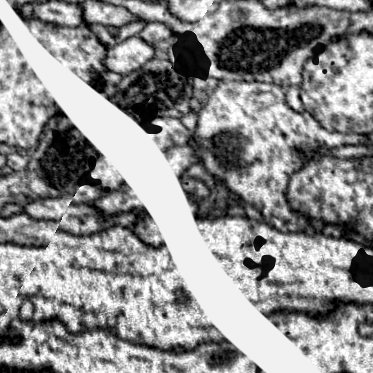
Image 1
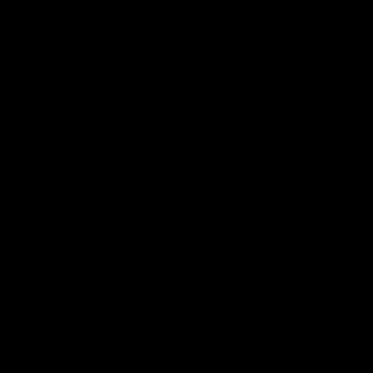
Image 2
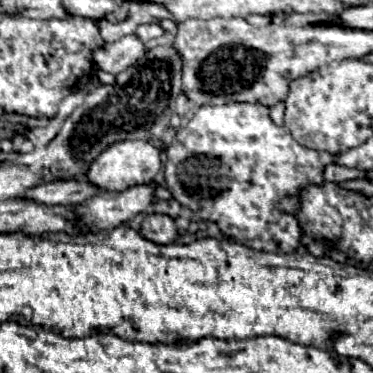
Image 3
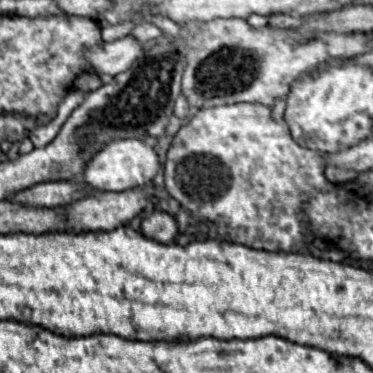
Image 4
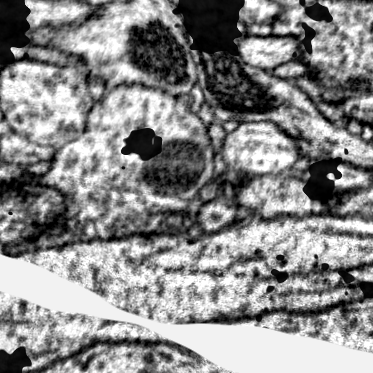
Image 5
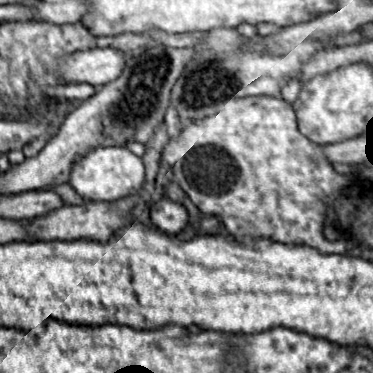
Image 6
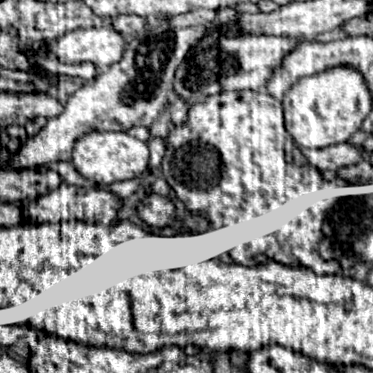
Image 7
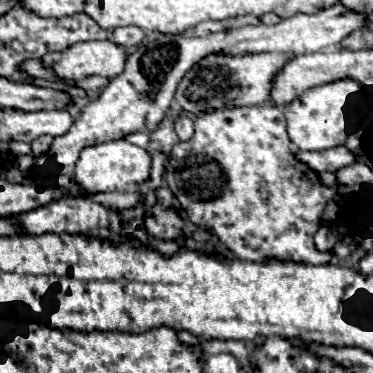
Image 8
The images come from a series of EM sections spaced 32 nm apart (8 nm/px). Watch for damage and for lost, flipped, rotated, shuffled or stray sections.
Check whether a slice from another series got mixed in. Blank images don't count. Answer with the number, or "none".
none

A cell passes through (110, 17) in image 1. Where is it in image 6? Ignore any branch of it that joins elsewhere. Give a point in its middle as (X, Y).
(56, 8)

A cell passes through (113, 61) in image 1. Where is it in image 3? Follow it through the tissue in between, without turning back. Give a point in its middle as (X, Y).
(114, 58)

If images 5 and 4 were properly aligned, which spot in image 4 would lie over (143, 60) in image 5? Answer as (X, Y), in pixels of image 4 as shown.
(238, 84)

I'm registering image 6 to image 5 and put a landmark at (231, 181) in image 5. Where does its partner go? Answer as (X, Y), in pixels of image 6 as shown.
(137, 203)

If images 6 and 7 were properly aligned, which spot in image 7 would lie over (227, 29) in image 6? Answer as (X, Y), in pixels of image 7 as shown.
(231, 7)

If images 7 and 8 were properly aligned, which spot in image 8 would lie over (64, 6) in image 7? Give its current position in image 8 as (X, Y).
(69, 20)

